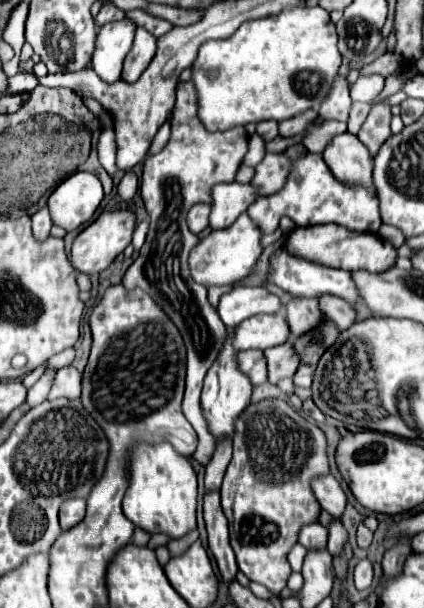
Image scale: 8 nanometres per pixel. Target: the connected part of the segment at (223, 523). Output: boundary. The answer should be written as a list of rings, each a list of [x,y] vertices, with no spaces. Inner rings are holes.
[[[210,493],[204,497],[204,521],[208,529],[208,547],[216,557],[220,575],[226,585],[236,581],[236,559],[228,543],[228,521],[220,507],[220,493]]]

